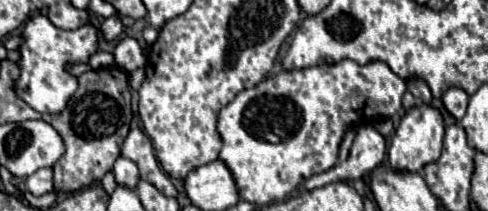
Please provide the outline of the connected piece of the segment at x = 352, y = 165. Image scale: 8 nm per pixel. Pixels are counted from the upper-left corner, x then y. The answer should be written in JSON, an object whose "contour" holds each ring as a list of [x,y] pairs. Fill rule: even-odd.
{"contour":[[[359,127],[355,131],[349,157],[343,163],[337,163],[331,171],[313,175],[311,179],[303,183],[301,189],[323,187],[339,179],[341,181],[343,179],[349,179],[349,181],[361,179],[365,173],[373,171],[385,159],[385,153],[387,153],[387,145],[385,145],[383,135],[375,127]]]}

